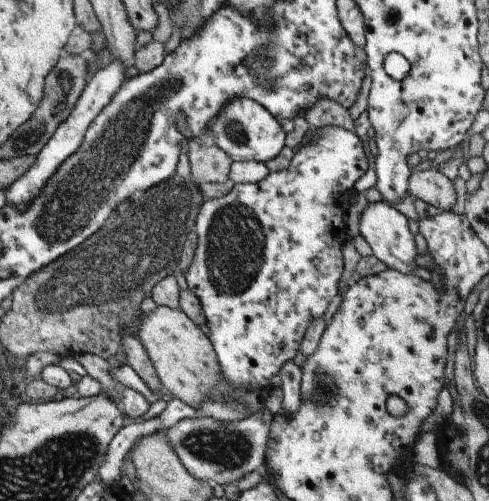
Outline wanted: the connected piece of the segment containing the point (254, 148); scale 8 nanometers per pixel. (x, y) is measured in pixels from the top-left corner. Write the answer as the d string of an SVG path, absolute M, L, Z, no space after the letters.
M239 96L231 99L219 111L219 115L212 120L205 137L209 142L226 151L233 162L255 160L267 163L281 153L281 149L285 147L287 134L278 119L275 119L263 105L259 105L247 97Z

